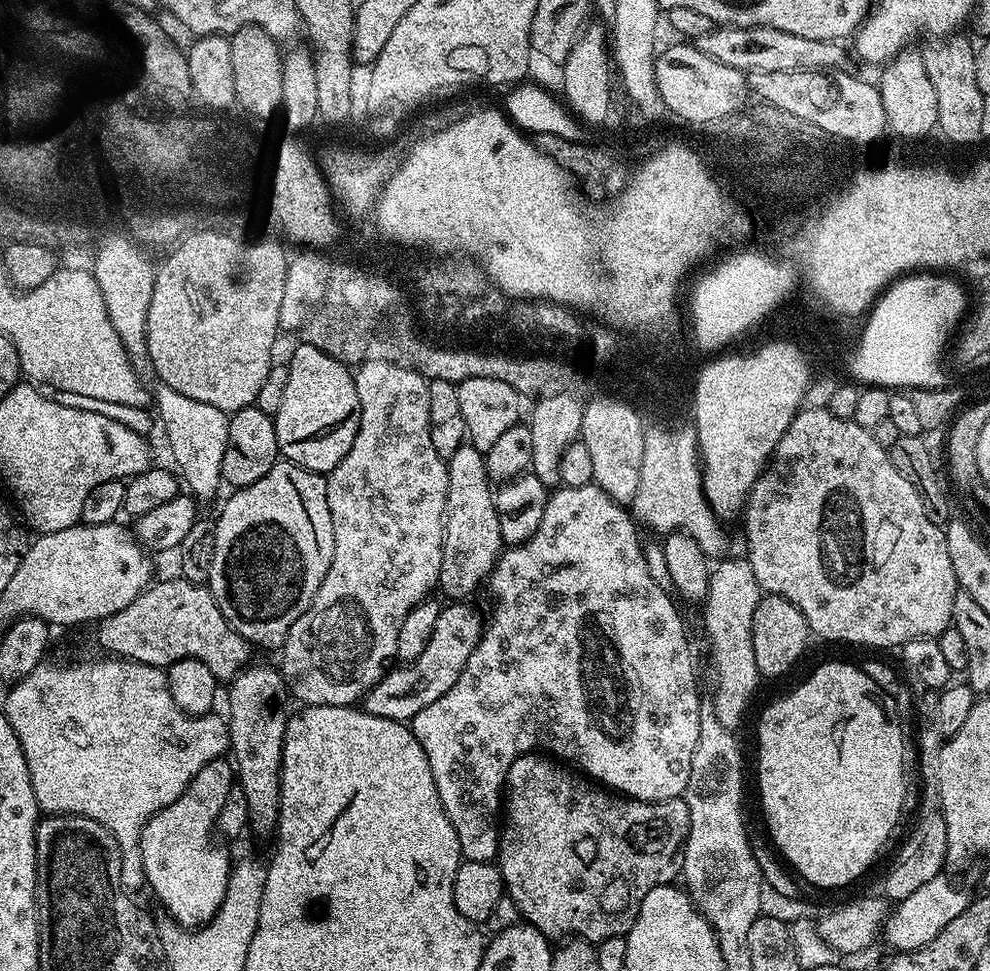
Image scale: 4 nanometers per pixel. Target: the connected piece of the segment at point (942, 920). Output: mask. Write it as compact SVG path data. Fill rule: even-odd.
M941 874L930 878L930 882L918 886L914 894L899 901L893 907L896 909L887 913L882 940L889 944L892 952L913 952L926 946L926 942L934 942L934 938L938 938L938 934L942 934L942 930L946 930L946 926L950 926L950 922L954 922L954 918L958 918L962 910L966 910L970 896L962 889L955 888L946 877L947 875Z

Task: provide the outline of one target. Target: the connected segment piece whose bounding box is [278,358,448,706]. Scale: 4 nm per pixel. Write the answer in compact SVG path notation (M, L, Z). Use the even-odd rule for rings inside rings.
M375 358L366 359L364 363L355 369L356 389L358 390L358 402L360 403L360 425L358 426L358 434L354 438L354 442L350 446L346 458L342 458L342 462L338 462L338 466L334 466L334 470L327 473L326 476L328 482L326 486L326 498L330 502L330 518L334 522L334 558L330 562L330 570L326 570L326 578L322 578L322 586L318 586L318 594L314 598L310 610L306 610L306 614L302 614L302 618L298 618L298 622L294 622L294 626L290 626L290 634L286 634L286 642L284 643L282 651L279 653L279 656L281 655L280 661L278 661L280 675L283 676L285 684L288 685L289 693L291 693L295 699L297 696L297 698L301 700L299 703L304 706L311 706L313 704L321 704L322 706L352 706L357 702L363 701L364 695L383 678L390 665L396 660L398 630L402 630L402 622L406 622L406 616L410 614L410 610L414 610L414 606L418 606L423 600L429 599L429 597L433 595L434 589L440 583L442 546L444 545L444 511L446 510L446 494L448 493L448 465L444 459L440 457L438 450L434 450L434 442L430 442L430 394L428 393L428 381L412 368L404 368L402 365L398 365L387 358L380 358L380 360L374 359Z

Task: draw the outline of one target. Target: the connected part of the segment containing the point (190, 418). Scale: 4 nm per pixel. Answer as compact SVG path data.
M157 383L155 387L154 408L156 404L160 411L158 420L164 423L168 448L183 487L197 501L214 499L216 491L222 488L222 458L226 454L229 413L218 410L218 406L206 406L206 402L194 402L194 398L186 398L186 394L178 394L178 390L170 390L165 384Z

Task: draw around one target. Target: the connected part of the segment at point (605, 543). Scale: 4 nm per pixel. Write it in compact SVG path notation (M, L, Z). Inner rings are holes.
M595 482L573 488L557 487L548 497L548 505L542 514L542 526L538 526L536 533L524 544L505 547L486 581L486 588L492 591L496 605L492 608L492 620L490 616L478 646L474 646L474 654L470 654L470 662L466 662L466 670L462 670L462 678L458 678L458 682L454 682L454 686L450 686L450 690L438 698L438 702L430 702L426 710L410 721L414 738L418 738L422 750L426 750L426 762L430 762L430 774L434 774L438 798L458 834L460 854L464 860L495 861L496 853L500 851L501 825L488 820L488 804L494 803L499 796L501 799L504 780L512 763L519 756L537 750L575 766L585 777L599 782L605 789L633 800L655 802L683 797L686 782L690 778L690 762L694 762L694 746L698 746L702 697L696 685L696 664L692 661L688 632L676 609L677 601L665 588L658 586L654 578L650 578L642 539L636 533L636 528L637 521L630 515L629 509L610 498L610 494L606 494L606 490L599 488Z

